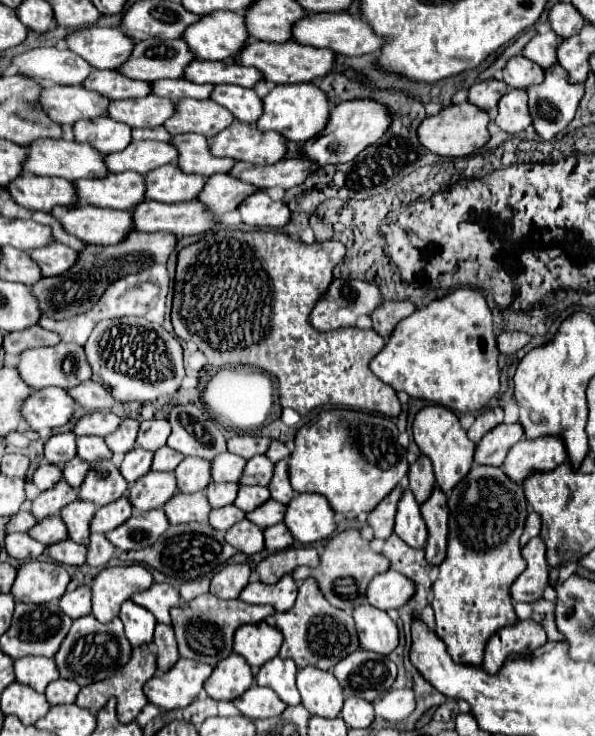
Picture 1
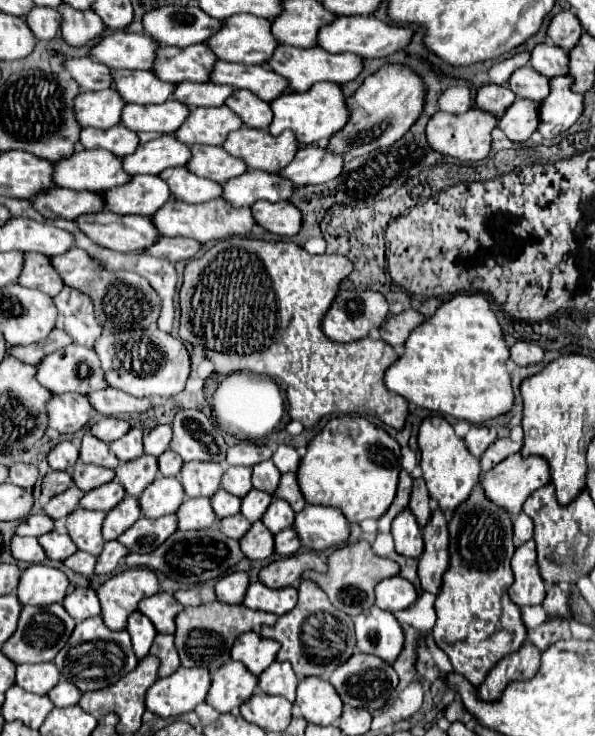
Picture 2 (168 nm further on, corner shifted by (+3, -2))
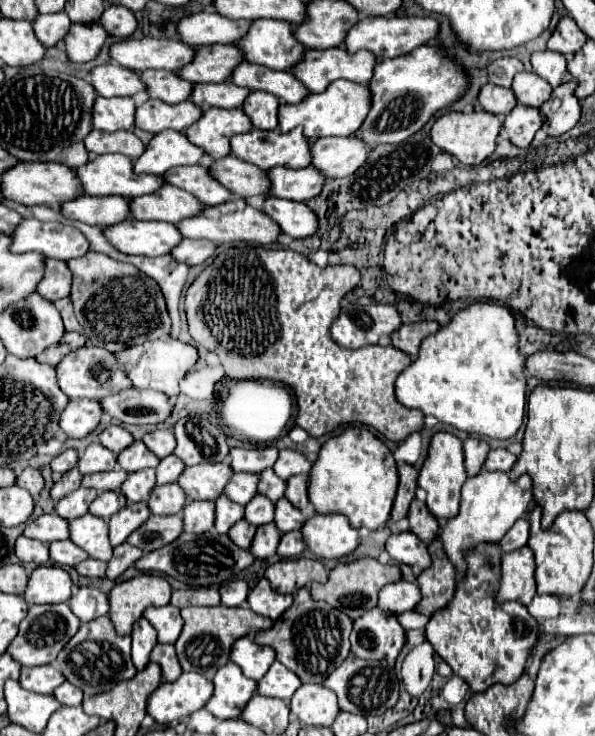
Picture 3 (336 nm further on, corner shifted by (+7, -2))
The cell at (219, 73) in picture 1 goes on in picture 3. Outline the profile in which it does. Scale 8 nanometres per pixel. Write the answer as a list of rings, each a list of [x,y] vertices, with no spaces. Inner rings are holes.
[[[240,62],[240,66],[234,68],[230,80],[236,86],[270,92],[284,104],[296,104],[296,102],[300,102],[308,94],[304,84],[296,82],[294,74],[268,70],[264,66],[248,64],[248,62]]]

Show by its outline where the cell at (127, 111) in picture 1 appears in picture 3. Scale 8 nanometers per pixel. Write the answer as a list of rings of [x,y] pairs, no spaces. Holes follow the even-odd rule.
[[[146,100],[136,110],[134,126],[146,130],[150,134],[158,134],[162,130],[178,130],[184,132],[190,124],[200,118],[202,110],[194,106],[190,100],[180,104],[166,104],[162,100]]]

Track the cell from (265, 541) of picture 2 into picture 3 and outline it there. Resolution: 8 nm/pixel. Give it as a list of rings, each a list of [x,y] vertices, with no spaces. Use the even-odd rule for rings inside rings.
[[[270,522],[270,524],[264,524],[264,526],[258,526],[256,530],[256,536],[252,540],[252,546],[250,546],[250,554],[254,558],[270,558],[276,554],[276,548],[278,548],[278,542],[280,542],[280,532],[276,530],[276,526]]]

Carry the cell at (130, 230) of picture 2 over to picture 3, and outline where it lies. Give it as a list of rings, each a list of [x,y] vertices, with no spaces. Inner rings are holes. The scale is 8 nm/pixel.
[[[128,218],[120,226],[106,226],[104,236],[112,246],[124,254],[142,254],[142,256],[162,256],[182,240],[174,224],[168,222],[140,222]]]

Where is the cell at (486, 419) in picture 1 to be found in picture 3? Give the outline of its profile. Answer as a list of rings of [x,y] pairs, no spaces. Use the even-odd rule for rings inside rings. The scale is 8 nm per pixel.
[[[480,438],[464,440],[464,464],[466,464],[468,476],[476,476],[482,470],[488,450],[490,446],[486,440],[480,440]]]

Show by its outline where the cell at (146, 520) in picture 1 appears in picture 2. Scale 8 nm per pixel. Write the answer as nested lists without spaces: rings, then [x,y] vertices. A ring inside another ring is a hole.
[[[174,514],[160,518],[140,518],[132,528],[128,528],[118,542],[130,552],[148,554],[166,542],[178,530],[178,518]]]

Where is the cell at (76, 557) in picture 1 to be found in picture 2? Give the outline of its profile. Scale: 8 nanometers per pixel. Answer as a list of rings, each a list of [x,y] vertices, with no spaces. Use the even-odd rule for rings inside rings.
[[[78,550],[76,554],[72,554],[72,558],[66,558],[64,564],[68,568],[72,568],[74,572],[78,572],[78,574],[92,574],[94,566],[96,566],[96,558],[92,554],[88,554],[88,552]]]

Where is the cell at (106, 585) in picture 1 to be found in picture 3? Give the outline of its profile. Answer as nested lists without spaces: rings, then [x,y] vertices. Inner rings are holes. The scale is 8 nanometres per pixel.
[[[140,574],[116,584],[108,594],[110,620],[120,636],[132,632],[132,624],[148,606],[164,606],[170,602],[170,584],[156,574]]]

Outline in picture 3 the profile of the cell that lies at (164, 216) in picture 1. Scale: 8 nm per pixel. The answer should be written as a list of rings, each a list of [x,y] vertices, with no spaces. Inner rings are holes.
[[[234,198],[228,200],[224,204],[218,206],[208,206],[208,210],[204,210],[204,214],[200,214],[200,218],[184,218],[184,222],[178,222],[176,228],[180,230],[180,234],[184,238],[204,238],[216,244],[228,244],[228,242],[256,242],[256,244],[272,244],[278,240],[280,228],[276,222],[272,222],[266,214],[262,214],[260,210],[252,208],[248,202],[244,202],[244,198]]]

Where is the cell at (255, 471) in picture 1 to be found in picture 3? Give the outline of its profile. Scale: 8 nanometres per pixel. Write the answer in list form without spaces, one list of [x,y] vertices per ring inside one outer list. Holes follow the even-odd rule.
[[[268,468],[268,470],[262,470],[262,472],[260,472],[258,494],[262,494],[262,496],[270,498],[272,502],[276,502],[278,498],[282,498],[282,496],[284,496],[284,488],[286,488],[286,480],[278,478],[278,476],[274,474],[274,470],[272,470],[272,468]]]

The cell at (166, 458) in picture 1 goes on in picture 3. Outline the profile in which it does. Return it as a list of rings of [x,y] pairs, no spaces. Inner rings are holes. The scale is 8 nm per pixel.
[[[170,454],[160,460],[160,464],[156,468],[156,480],[158,480],[158,484],[176,482],[178,476],[182,474],[182,470],[184,470],[184,462],[180,462],[180,458]]]

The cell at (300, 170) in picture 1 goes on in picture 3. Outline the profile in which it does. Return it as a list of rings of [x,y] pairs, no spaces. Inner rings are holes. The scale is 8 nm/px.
[[[354,136],[318,138],[312,144],[312,166],[326,178],[344,178],[366,162],[368,152],[370,148]]]

